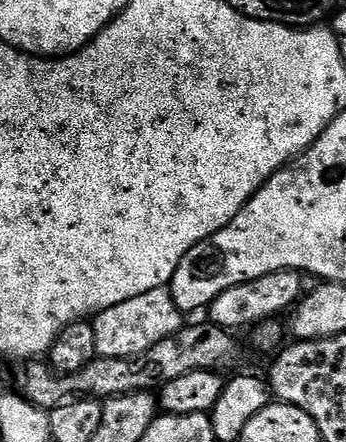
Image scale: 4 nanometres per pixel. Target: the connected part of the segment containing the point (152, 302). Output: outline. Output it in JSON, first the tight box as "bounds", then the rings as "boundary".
{"bounds":[91,287,186,359],"boundary":[[[165,287],[152,289],[141,296],[130,297],[119,305],[96,315],[91,322],[97,342],[96,354],[104,359],[129,359],[141,355],[146,349],[172,336],[186,325],[185,314],[174,305],[171,290]]]}

